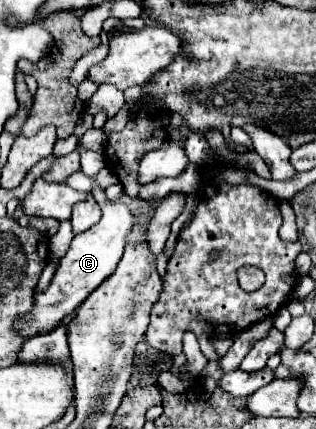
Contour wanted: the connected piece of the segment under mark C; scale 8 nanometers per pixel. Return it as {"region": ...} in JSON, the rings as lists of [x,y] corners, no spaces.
{"region":[[[91,190],[94,200],[102,210],[102,218],[98,224],[88,228],[86,232],[74,236],[66,256],[60,260],[60,266],[48,286],[46,292],[34,294],[34,310],[30,312],[30,322],[22,322],[18,330],[26,334],[26,338],[40,334],[42,330],[50,330],[50,326],[58,326],[64,318],[72,316],[74,310],[116,270],[126,246],[126,236],[136,228],[136,216],[124,202],[110,202],[102,190]]]}

